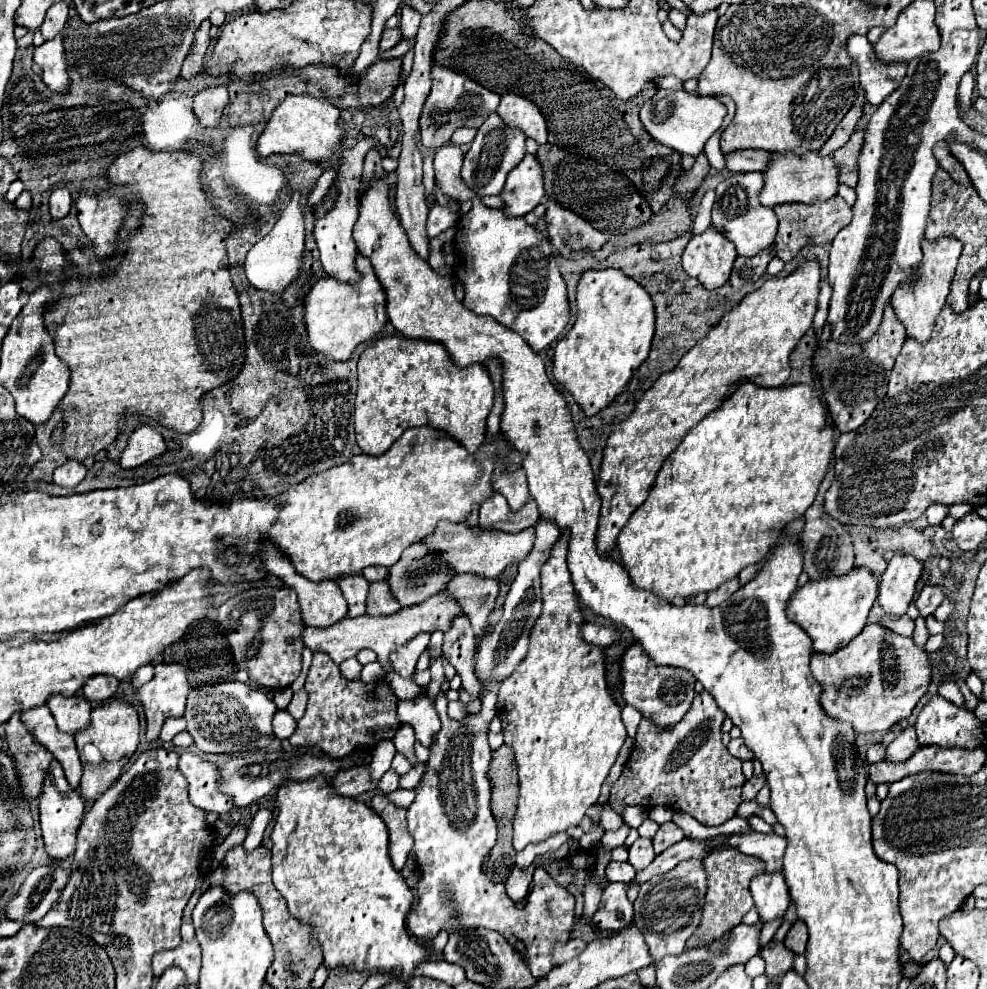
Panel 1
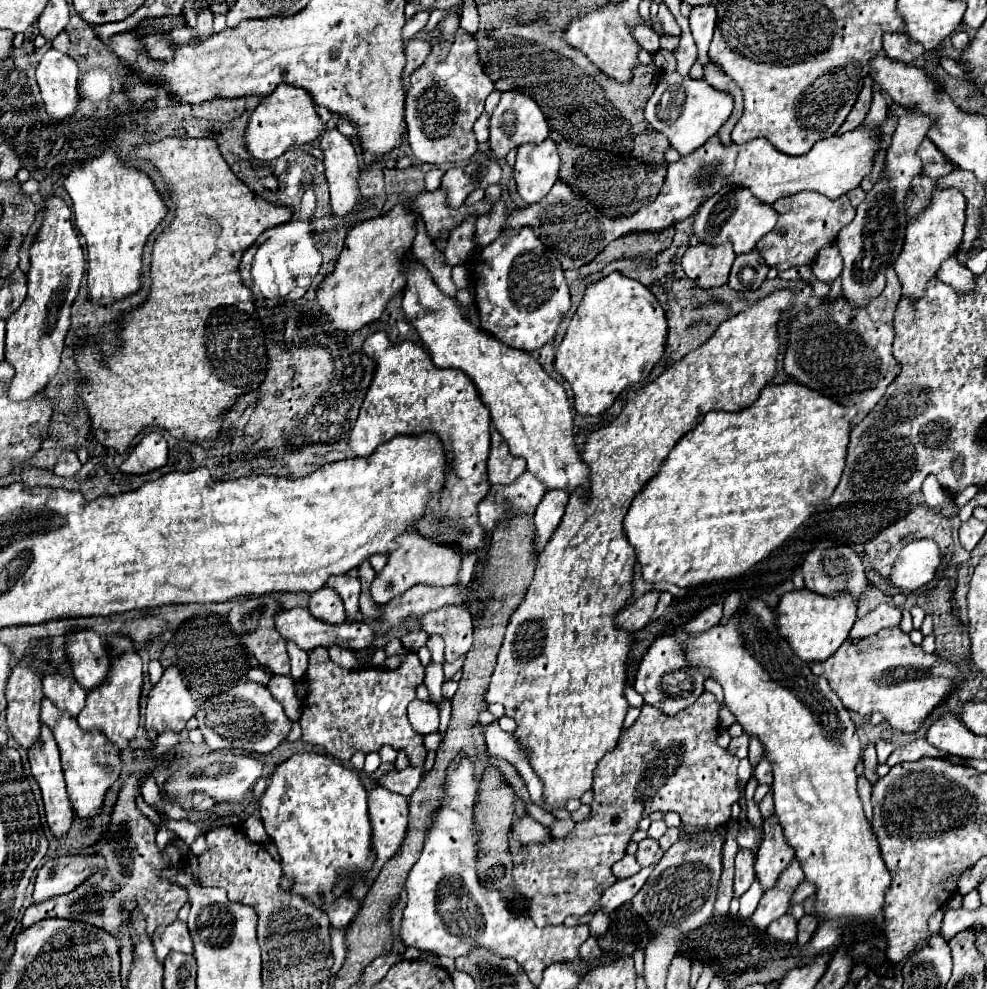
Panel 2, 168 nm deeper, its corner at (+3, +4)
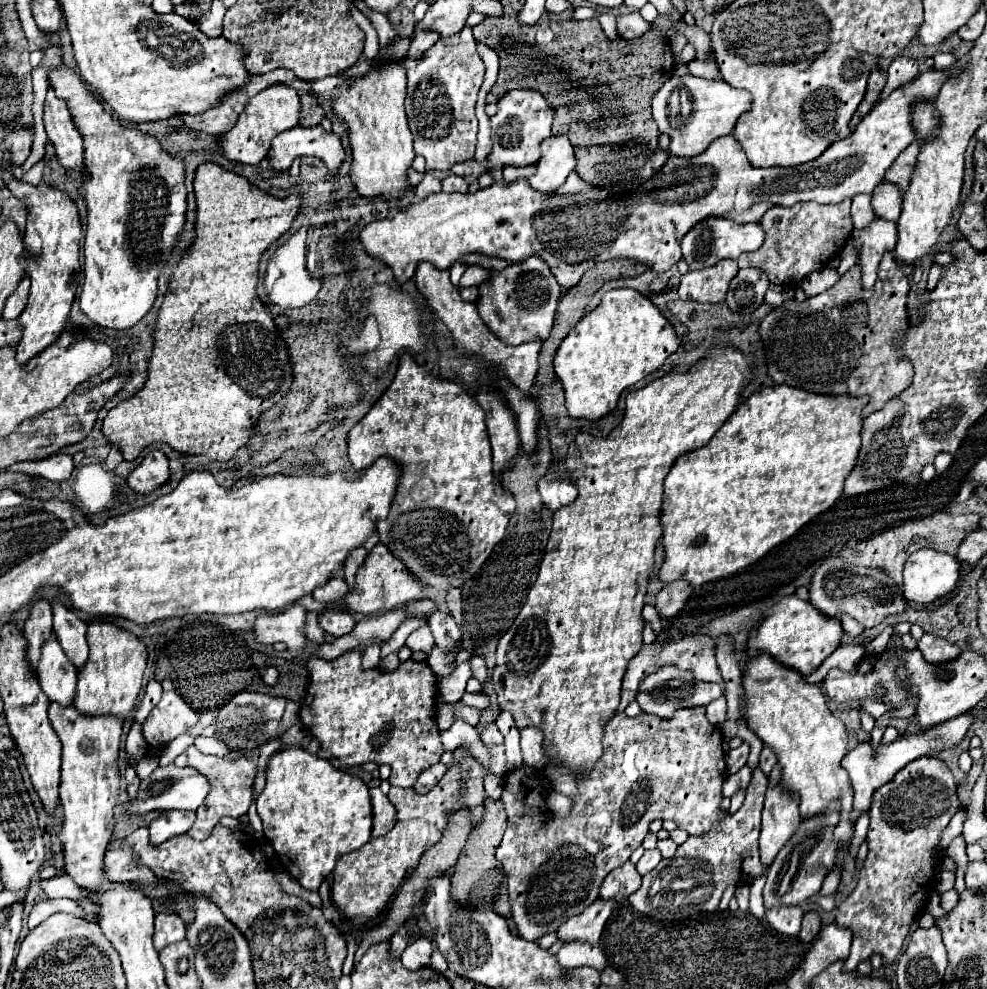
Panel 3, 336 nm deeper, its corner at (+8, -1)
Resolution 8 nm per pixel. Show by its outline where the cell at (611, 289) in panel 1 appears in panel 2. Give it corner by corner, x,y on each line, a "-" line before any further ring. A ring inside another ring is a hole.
612,272
600,282
594,282
586,288
584,300
580,302
570,326
566,330
564,340
556,352
556,370
570,382
574,392
574,408
580,414
598,416
600,412
608,410
616,396
630,384
648,378
650,370
660,362
664,356
664,344
668,336
668,322
662,306
654,298
654,294
640,284
638,280
626,278
620,272

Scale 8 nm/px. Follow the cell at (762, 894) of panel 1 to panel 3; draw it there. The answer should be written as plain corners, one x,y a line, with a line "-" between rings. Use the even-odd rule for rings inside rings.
779,787
767,789
767,799
763,807
763,827
759,837
759,855
765,867
771,867
775,855
785,847
791,833
799,827
799,799
779,791

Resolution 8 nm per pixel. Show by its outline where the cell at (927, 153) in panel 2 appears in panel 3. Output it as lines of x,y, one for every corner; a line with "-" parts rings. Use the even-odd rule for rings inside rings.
919,141
911,143
897,159
895,163
887,169
887,175
883,177
885,181
891,181
895,185
899,185
901,191
905,191
911,183
911,175
913,175
913,169
915,169
915,163
917,163
917,155
919,155

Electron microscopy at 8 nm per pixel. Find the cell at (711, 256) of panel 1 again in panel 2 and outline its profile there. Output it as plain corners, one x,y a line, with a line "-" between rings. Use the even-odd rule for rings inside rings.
732,242
720,246
704,246
698,244
688,248
682,258
682,268
690,280
694,280
700,288
714,288
728,282
730,268
734,264

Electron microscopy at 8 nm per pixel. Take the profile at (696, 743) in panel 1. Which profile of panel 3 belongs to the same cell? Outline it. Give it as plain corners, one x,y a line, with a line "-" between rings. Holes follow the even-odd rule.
705,707
679,709
671,719
649,713
639,713
631,719
625,713
617,713
605,729
603,755
589,773
589,779
579,781
579,795
573,799
573,811
565,819
547,817
545,791
539,787
539,779
527,777
521,767
509,771
501,795
507,811
507,829
497,847
497,859
507,875
511,911
519,935
525,941
537,941
539,937
557,931
571,915
579,915
589,907
599,897
605,875
623,865
643,843
651,821
671,819
689,835
705,835
715,823
721,823
727,815
727,811
721,809
721,787
727,779
721,741
721,729
707,721

